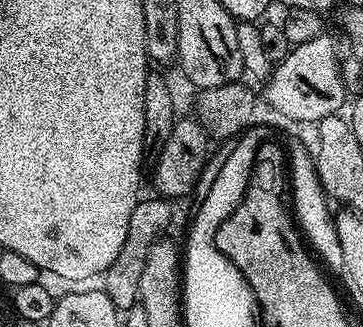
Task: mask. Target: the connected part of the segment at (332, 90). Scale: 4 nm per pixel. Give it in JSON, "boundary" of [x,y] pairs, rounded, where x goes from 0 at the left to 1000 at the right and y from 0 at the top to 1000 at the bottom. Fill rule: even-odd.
{"boundary":[[[884,98],[843,131],[807,138],[793,168],[774,190],[758,193],[736,242],[741,318],[804,373],[868,379],[898,355],[939,346],[937,321],[953,297],[939,193],[942,165],[926,156],[926,128],[904,98]]]}

